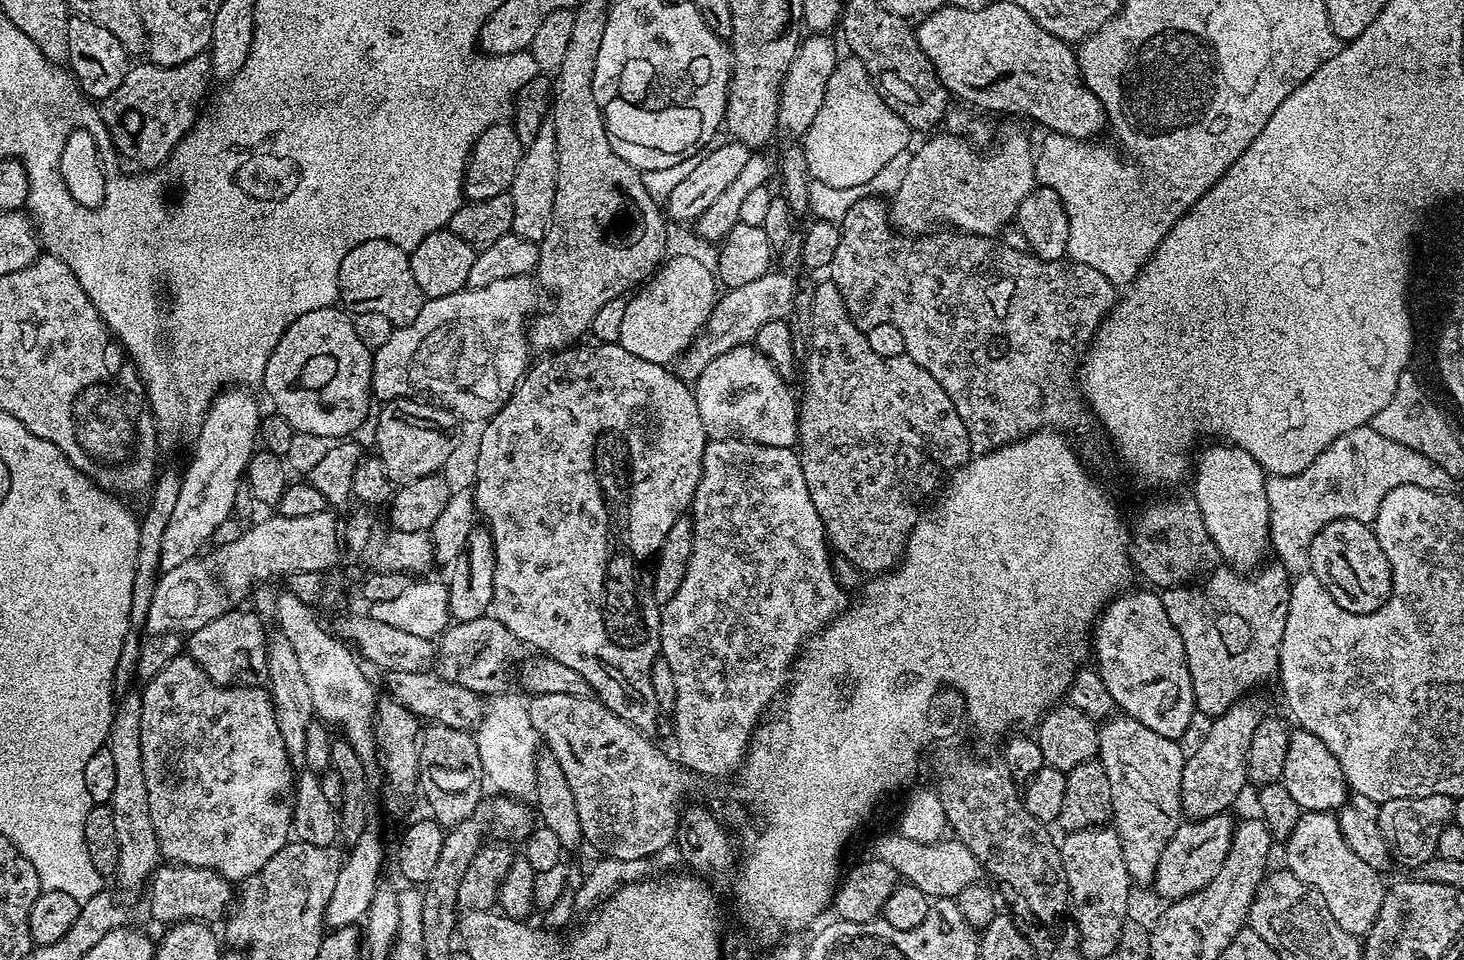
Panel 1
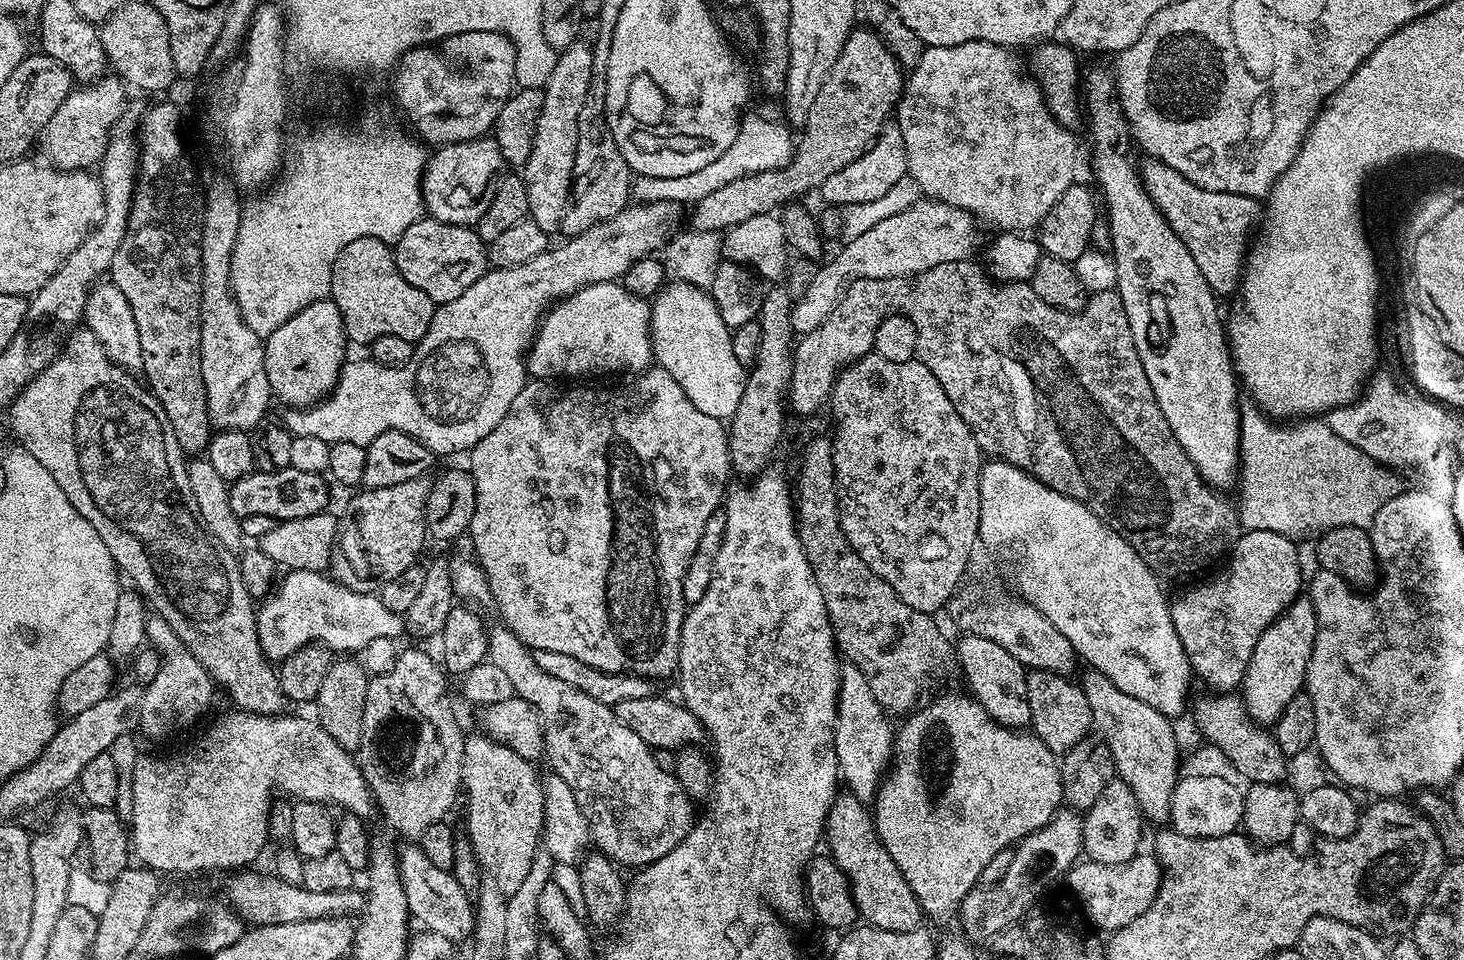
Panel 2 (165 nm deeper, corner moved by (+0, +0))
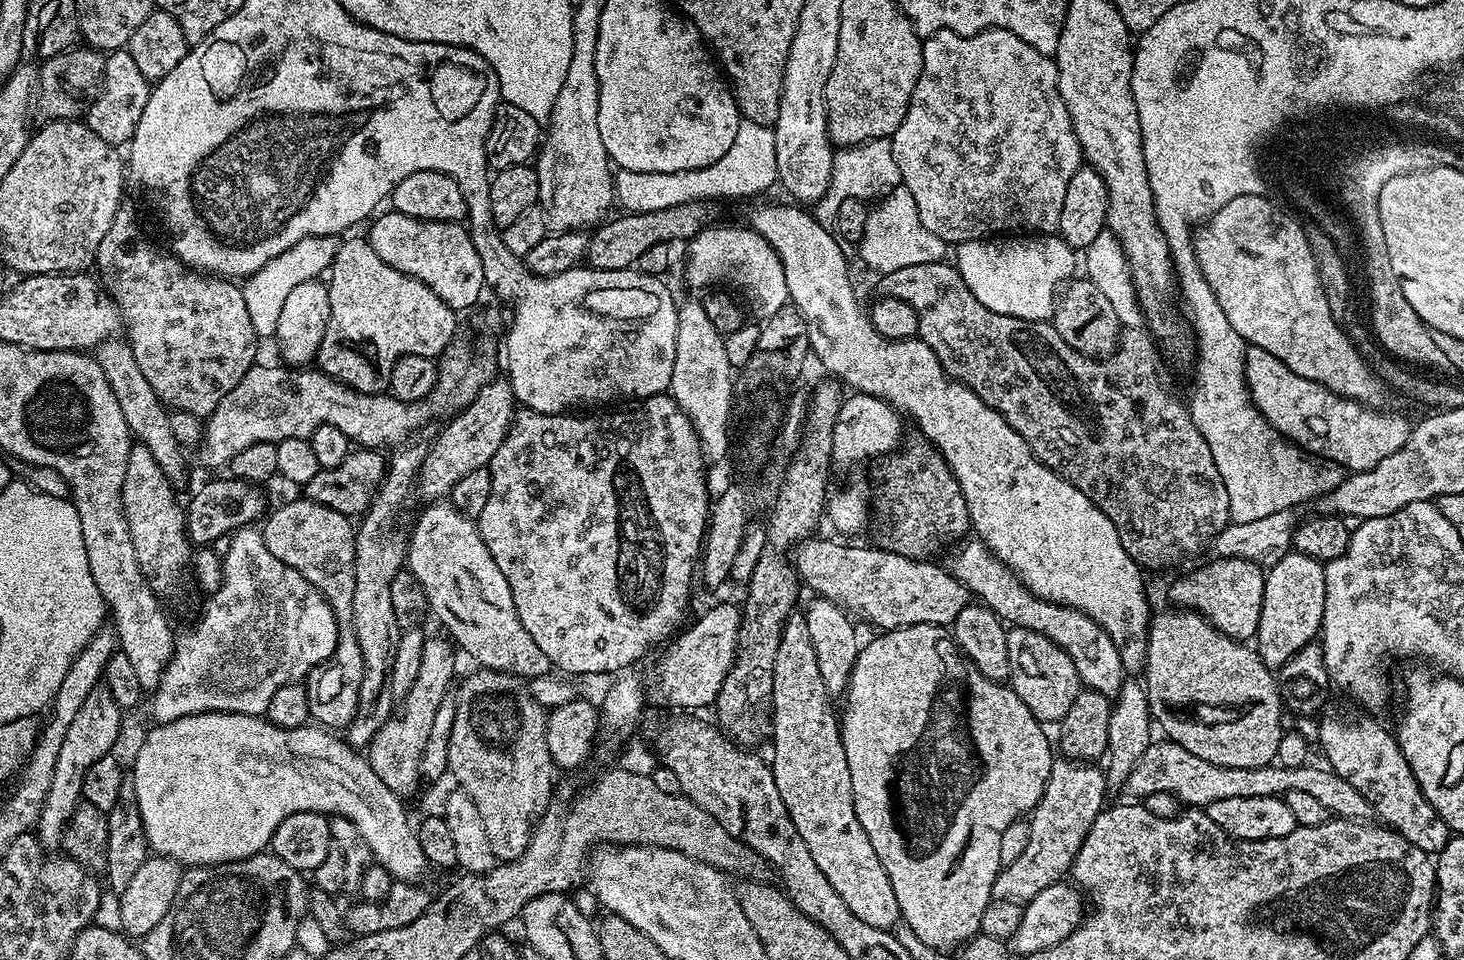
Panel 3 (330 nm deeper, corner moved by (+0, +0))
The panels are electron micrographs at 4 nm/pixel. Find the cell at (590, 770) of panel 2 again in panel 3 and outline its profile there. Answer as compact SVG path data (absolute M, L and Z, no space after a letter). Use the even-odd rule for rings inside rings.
M432 502L427 507L412 536L410 534L406 568L414 574L414 578L418 578L418 582L422 582L431 615L436 615L448 627L447 635L454 641L455 647L463 655L465 652L470 659L477 660L480 668L508 672L521 678L549 675L552 668L550 658L546 658L546 654L538 650L534 638L526 634L526 626L522 626L518 610L514 610L510 582L506 582L502 570L498 570L498 562L490 558L490 550L486 550L486 542L482 542L477 521L462 515L451 502Z

